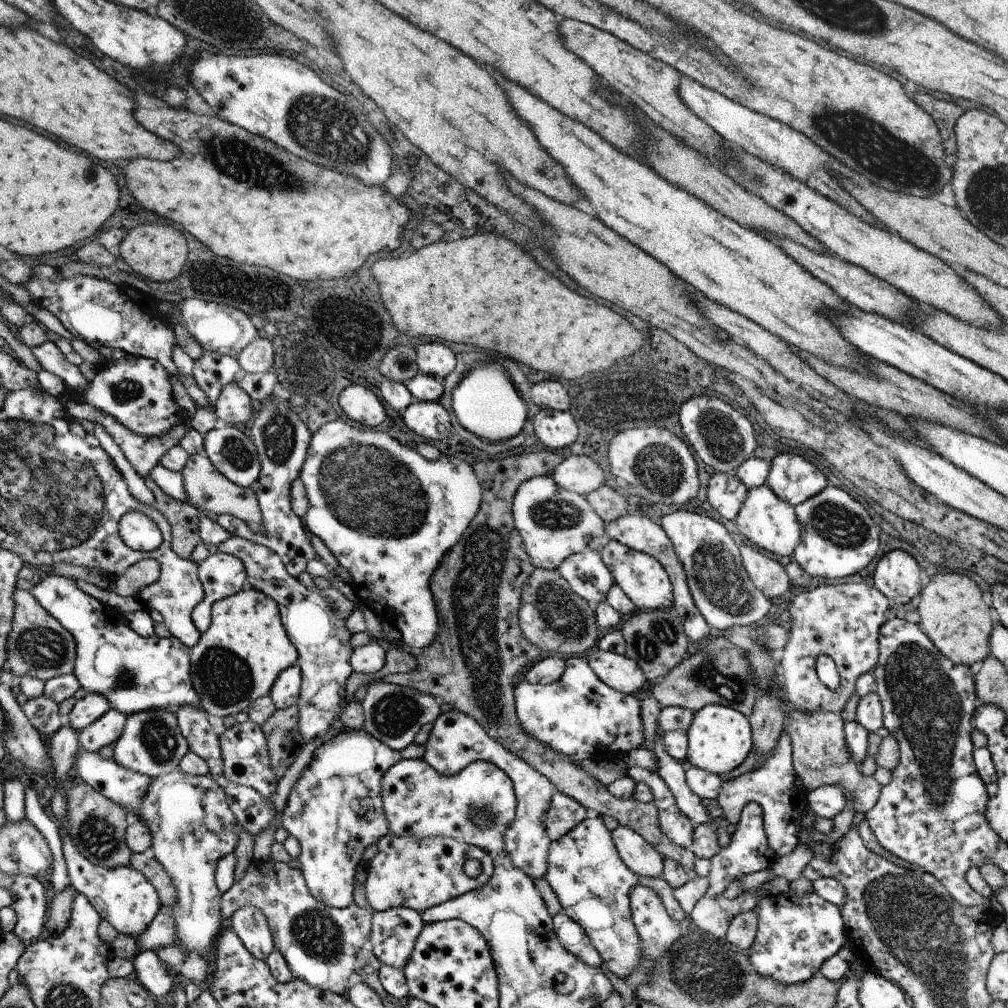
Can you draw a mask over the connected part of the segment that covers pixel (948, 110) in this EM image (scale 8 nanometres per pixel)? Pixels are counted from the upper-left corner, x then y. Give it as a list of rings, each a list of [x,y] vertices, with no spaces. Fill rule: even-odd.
[[[916,94],[914,102],[934,118],[934,122],[936,122],[936,126],[940,130],[944,152],[946,152],[948,159],[952,160],[957,149],[954,124],[965,113],[964,110],[954,102],[938,100],[938,98],[930,96],[930,94]]]

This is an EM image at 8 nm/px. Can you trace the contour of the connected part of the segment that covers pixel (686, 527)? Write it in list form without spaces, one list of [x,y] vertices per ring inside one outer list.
[[[684,510],[672,512],[660,522],[683,565],[698,613],[708,627],[724,631],[733,626],[762,624],[776,616],[777,608],[772,608],[771,600],[752,583],[742,563],[741,548],[736,546],[731,534],[720,522]]]

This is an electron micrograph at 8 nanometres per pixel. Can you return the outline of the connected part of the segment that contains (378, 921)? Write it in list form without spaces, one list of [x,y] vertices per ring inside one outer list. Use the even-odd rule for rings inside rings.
[[[407,907],[374,912],[369,940],[372,953],[381,965],[403,970],[424,926],[421,914]]]

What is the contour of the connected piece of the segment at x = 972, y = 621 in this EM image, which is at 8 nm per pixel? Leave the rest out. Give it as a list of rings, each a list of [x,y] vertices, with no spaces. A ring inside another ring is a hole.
[[[938,570],[936,576],[931,576],[930,584],[921,591],[917,610],[921,619],[919,628],[934,647],[954,665],[970,667],[987,658],[992,632],[990,608],[982,600],[978,584],[968,576],[949,570]]]

